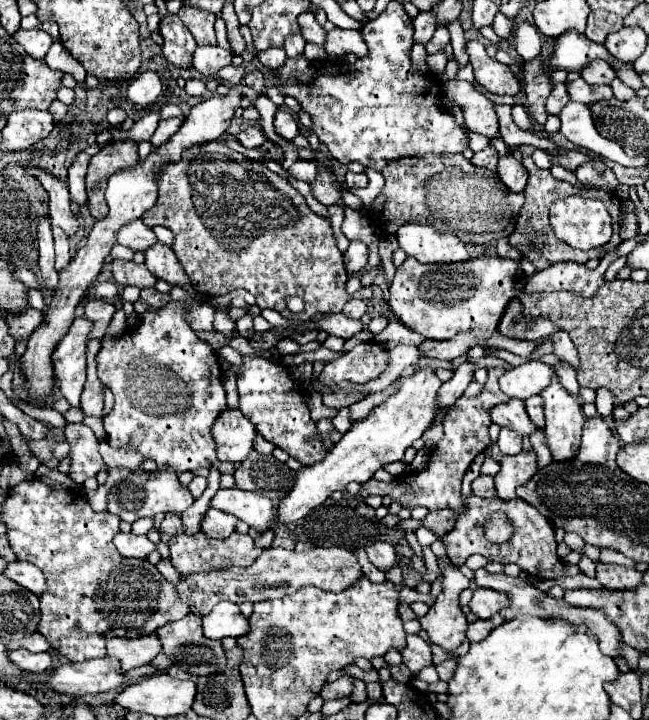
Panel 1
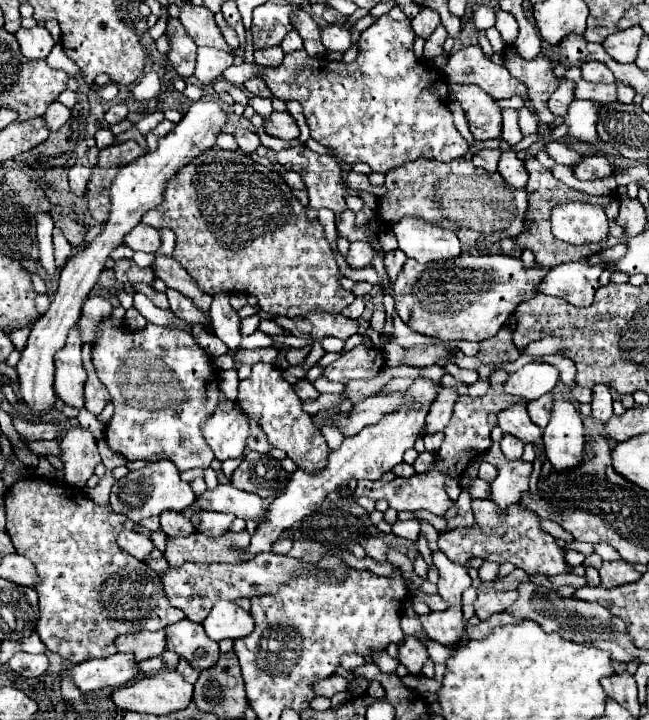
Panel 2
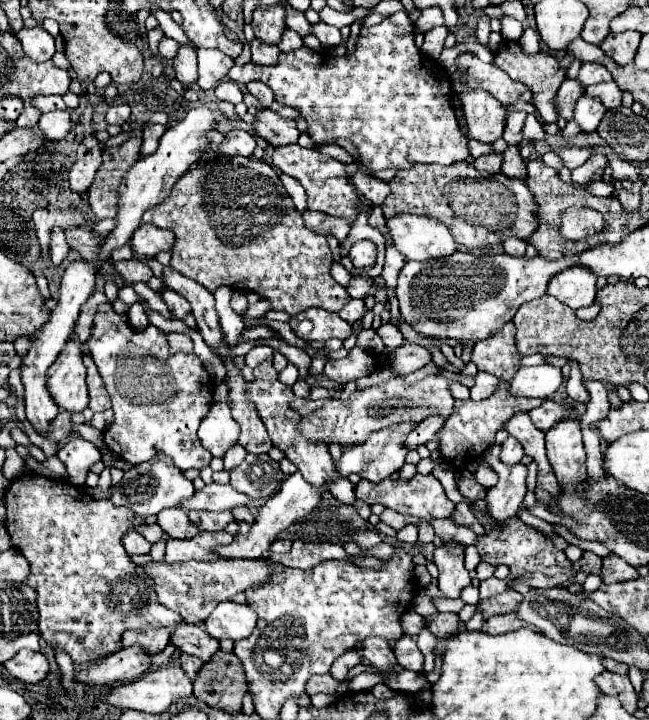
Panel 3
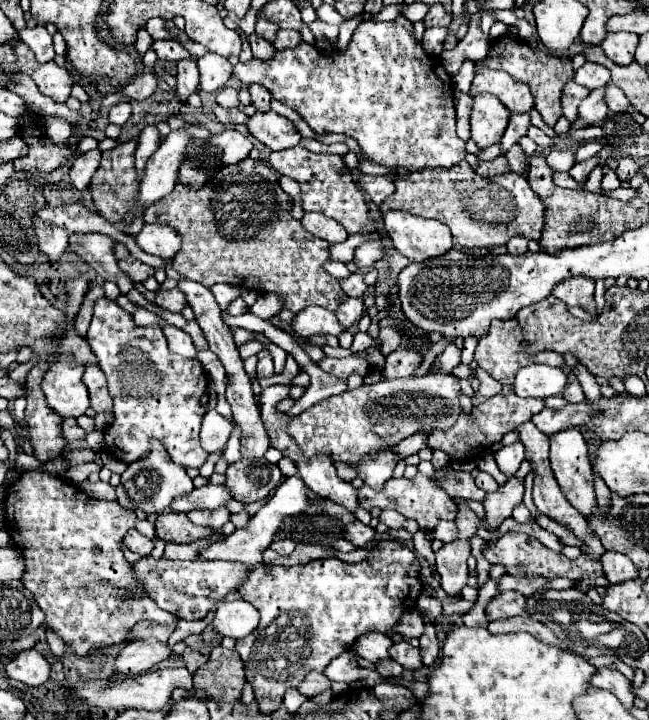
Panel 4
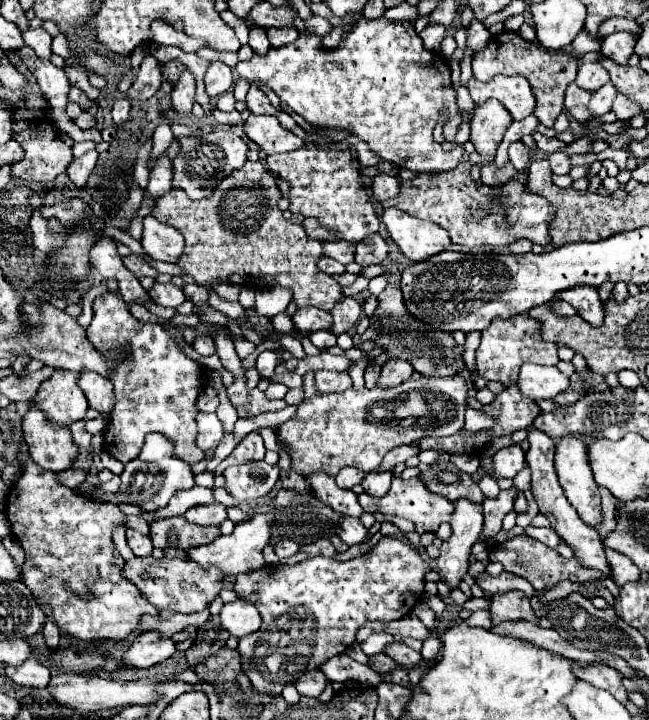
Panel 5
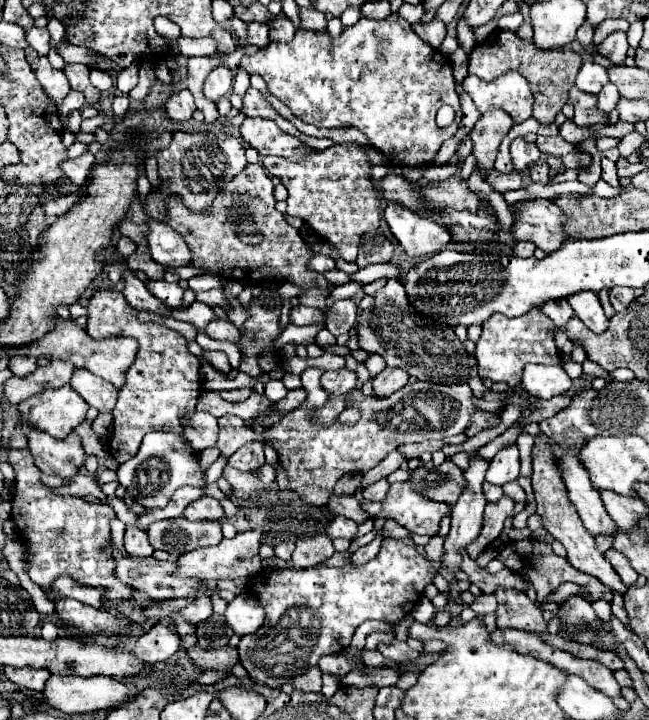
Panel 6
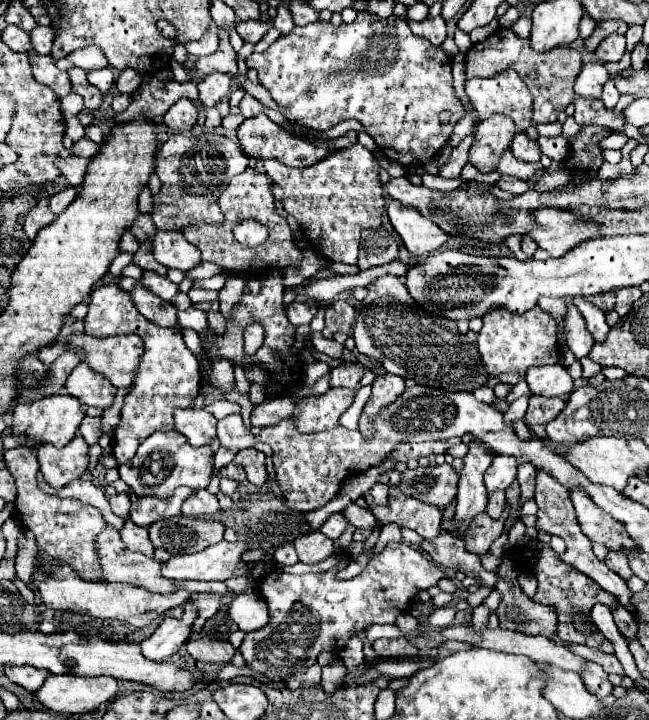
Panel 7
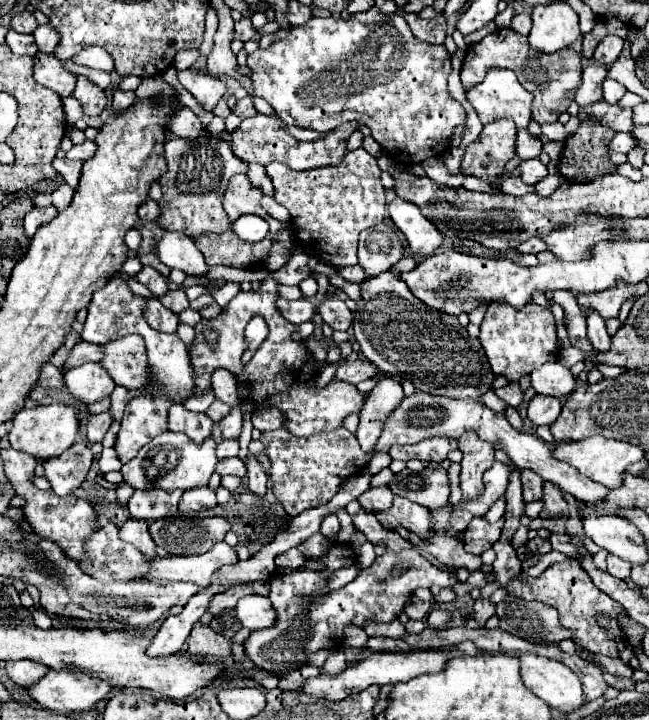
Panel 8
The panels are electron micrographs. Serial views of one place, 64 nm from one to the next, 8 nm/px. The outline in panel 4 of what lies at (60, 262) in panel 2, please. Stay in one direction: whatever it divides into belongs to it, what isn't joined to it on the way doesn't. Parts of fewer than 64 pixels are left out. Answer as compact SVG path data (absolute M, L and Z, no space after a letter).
M36 222L34 228L36 228L40 250L48 254L50 260L60 260L68 250L68 232L58 226L46 226L42 222Z

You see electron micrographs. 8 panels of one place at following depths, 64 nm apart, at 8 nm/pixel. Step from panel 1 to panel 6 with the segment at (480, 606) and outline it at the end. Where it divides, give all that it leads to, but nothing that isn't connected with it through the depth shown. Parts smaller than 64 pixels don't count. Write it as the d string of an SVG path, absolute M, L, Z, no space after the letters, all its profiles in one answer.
M498 588L494 592L498 600L496 608L496 626L498 628L520 628L530 632L544 632L546 620L542 618L540 608L520 590Z

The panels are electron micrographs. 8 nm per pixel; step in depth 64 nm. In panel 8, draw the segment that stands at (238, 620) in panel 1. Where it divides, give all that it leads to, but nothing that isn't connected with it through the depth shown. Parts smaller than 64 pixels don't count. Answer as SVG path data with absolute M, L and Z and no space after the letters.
M248 594L242 596L234 608L236 618L240 624L248 630L260 630L260 628L270 628L276 620L274 608L266 596L258 594Z

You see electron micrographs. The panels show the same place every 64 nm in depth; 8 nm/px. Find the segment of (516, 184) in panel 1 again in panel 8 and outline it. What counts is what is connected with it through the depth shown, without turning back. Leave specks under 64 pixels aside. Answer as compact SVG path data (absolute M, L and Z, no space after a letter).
M518 130L518 138L516 138L516 156L522 160L528 158L538 158L542 152L542 142L540 138L528 134L528 130Z

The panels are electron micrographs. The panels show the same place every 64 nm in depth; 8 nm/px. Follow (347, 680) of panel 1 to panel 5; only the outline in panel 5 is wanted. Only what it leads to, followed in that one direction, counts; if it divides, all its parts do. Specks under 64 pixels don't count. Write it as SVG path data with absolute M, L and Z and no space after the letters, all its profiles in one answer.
M310 670L306 672L304 676L300 676L300 680L296 682L296 690L302 694L302 696L308 696L308 698L316 698L322 694L322 690L326 688L328 680L326 676L322 674L322 670Z

